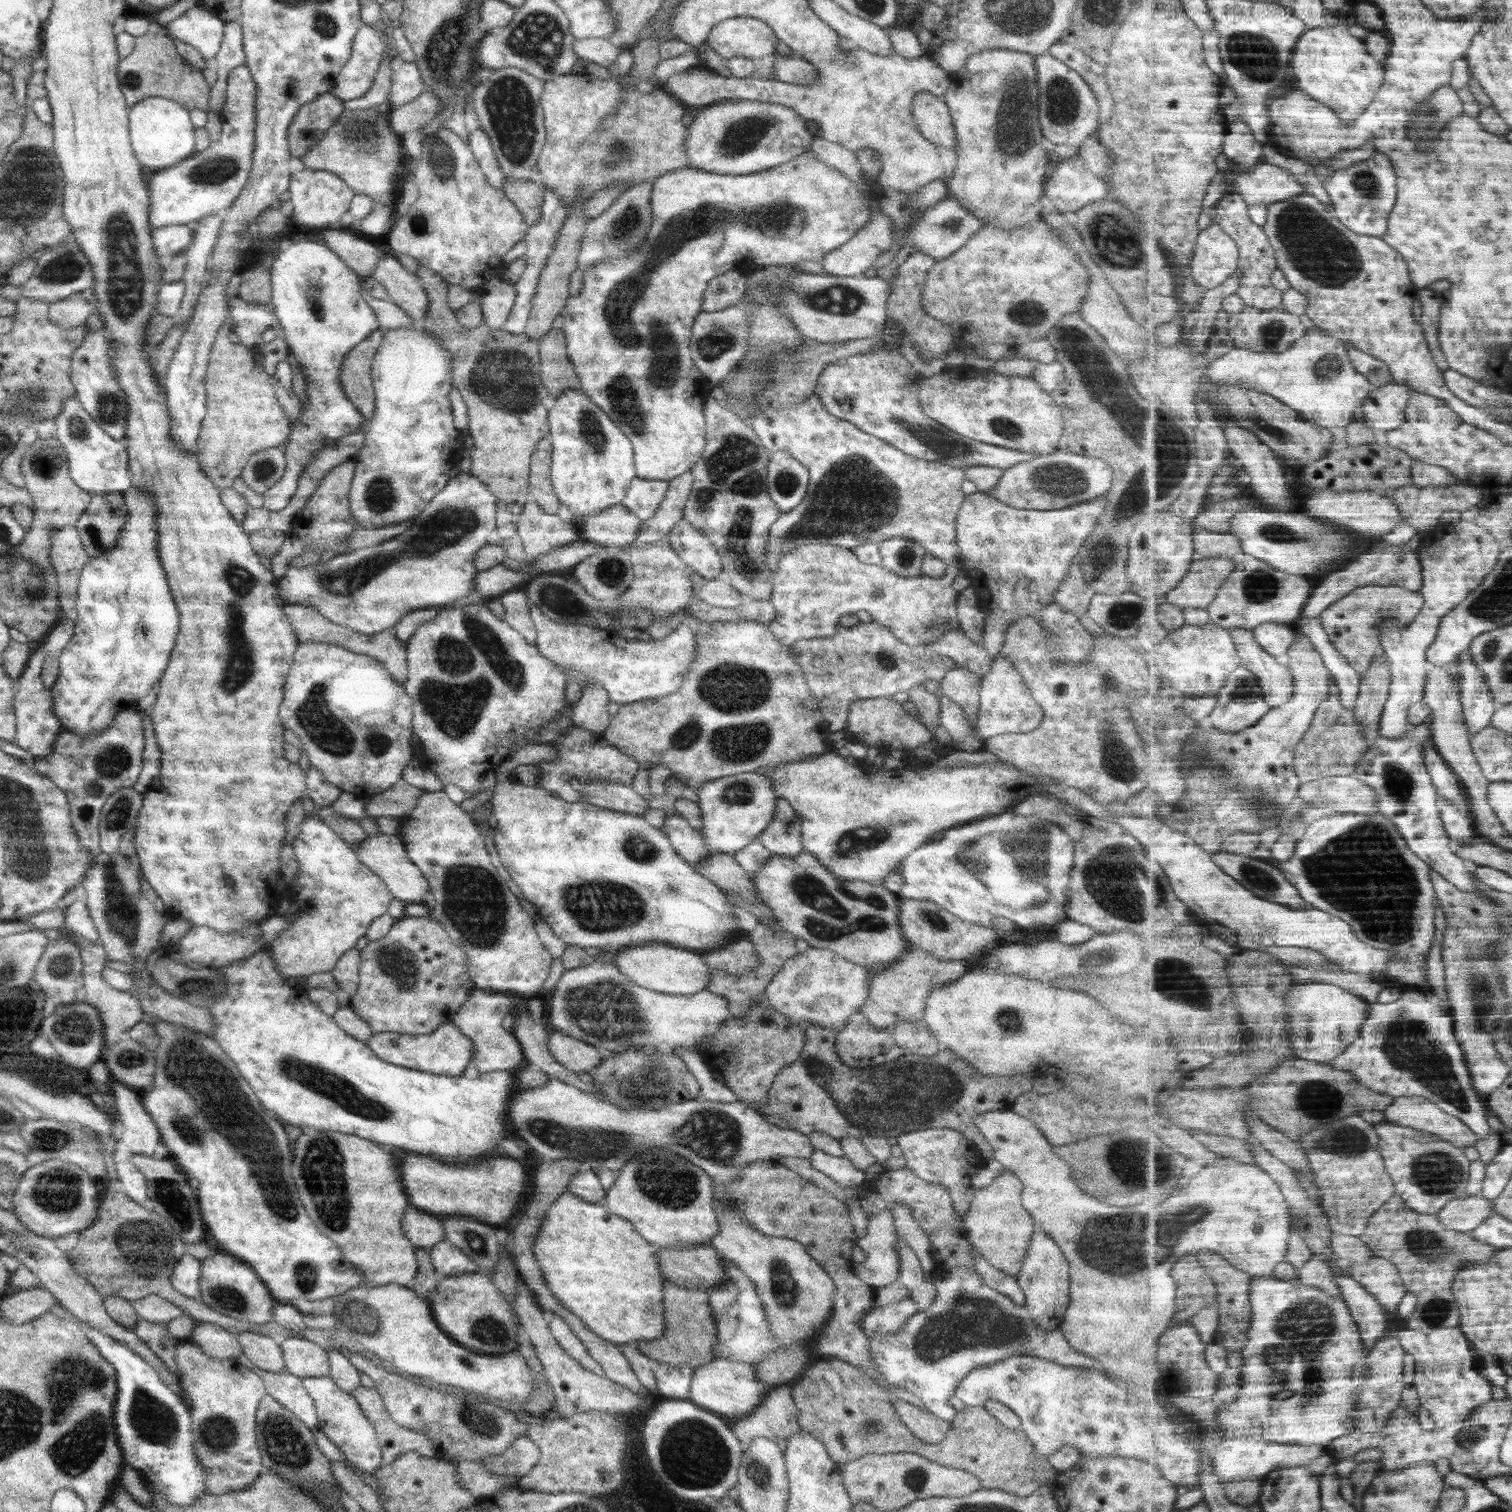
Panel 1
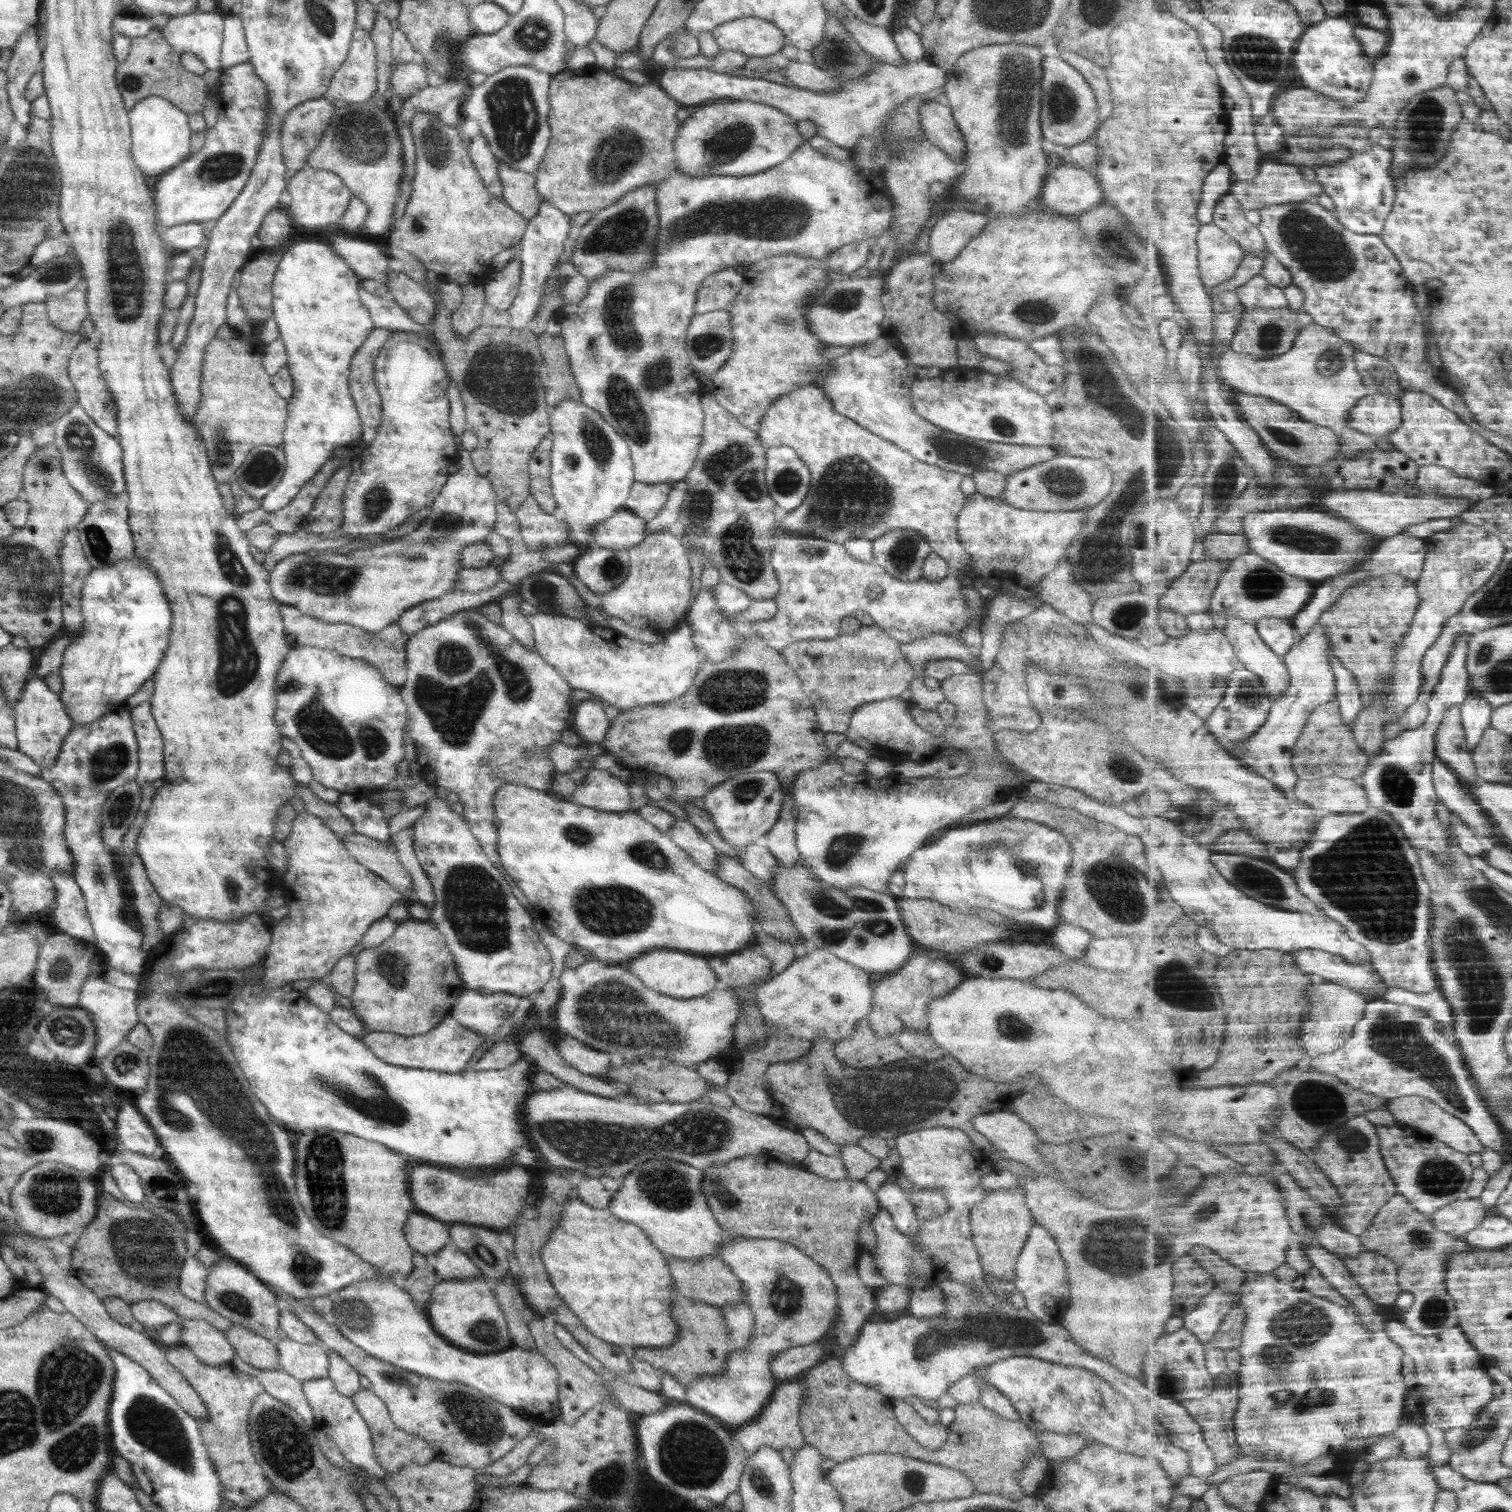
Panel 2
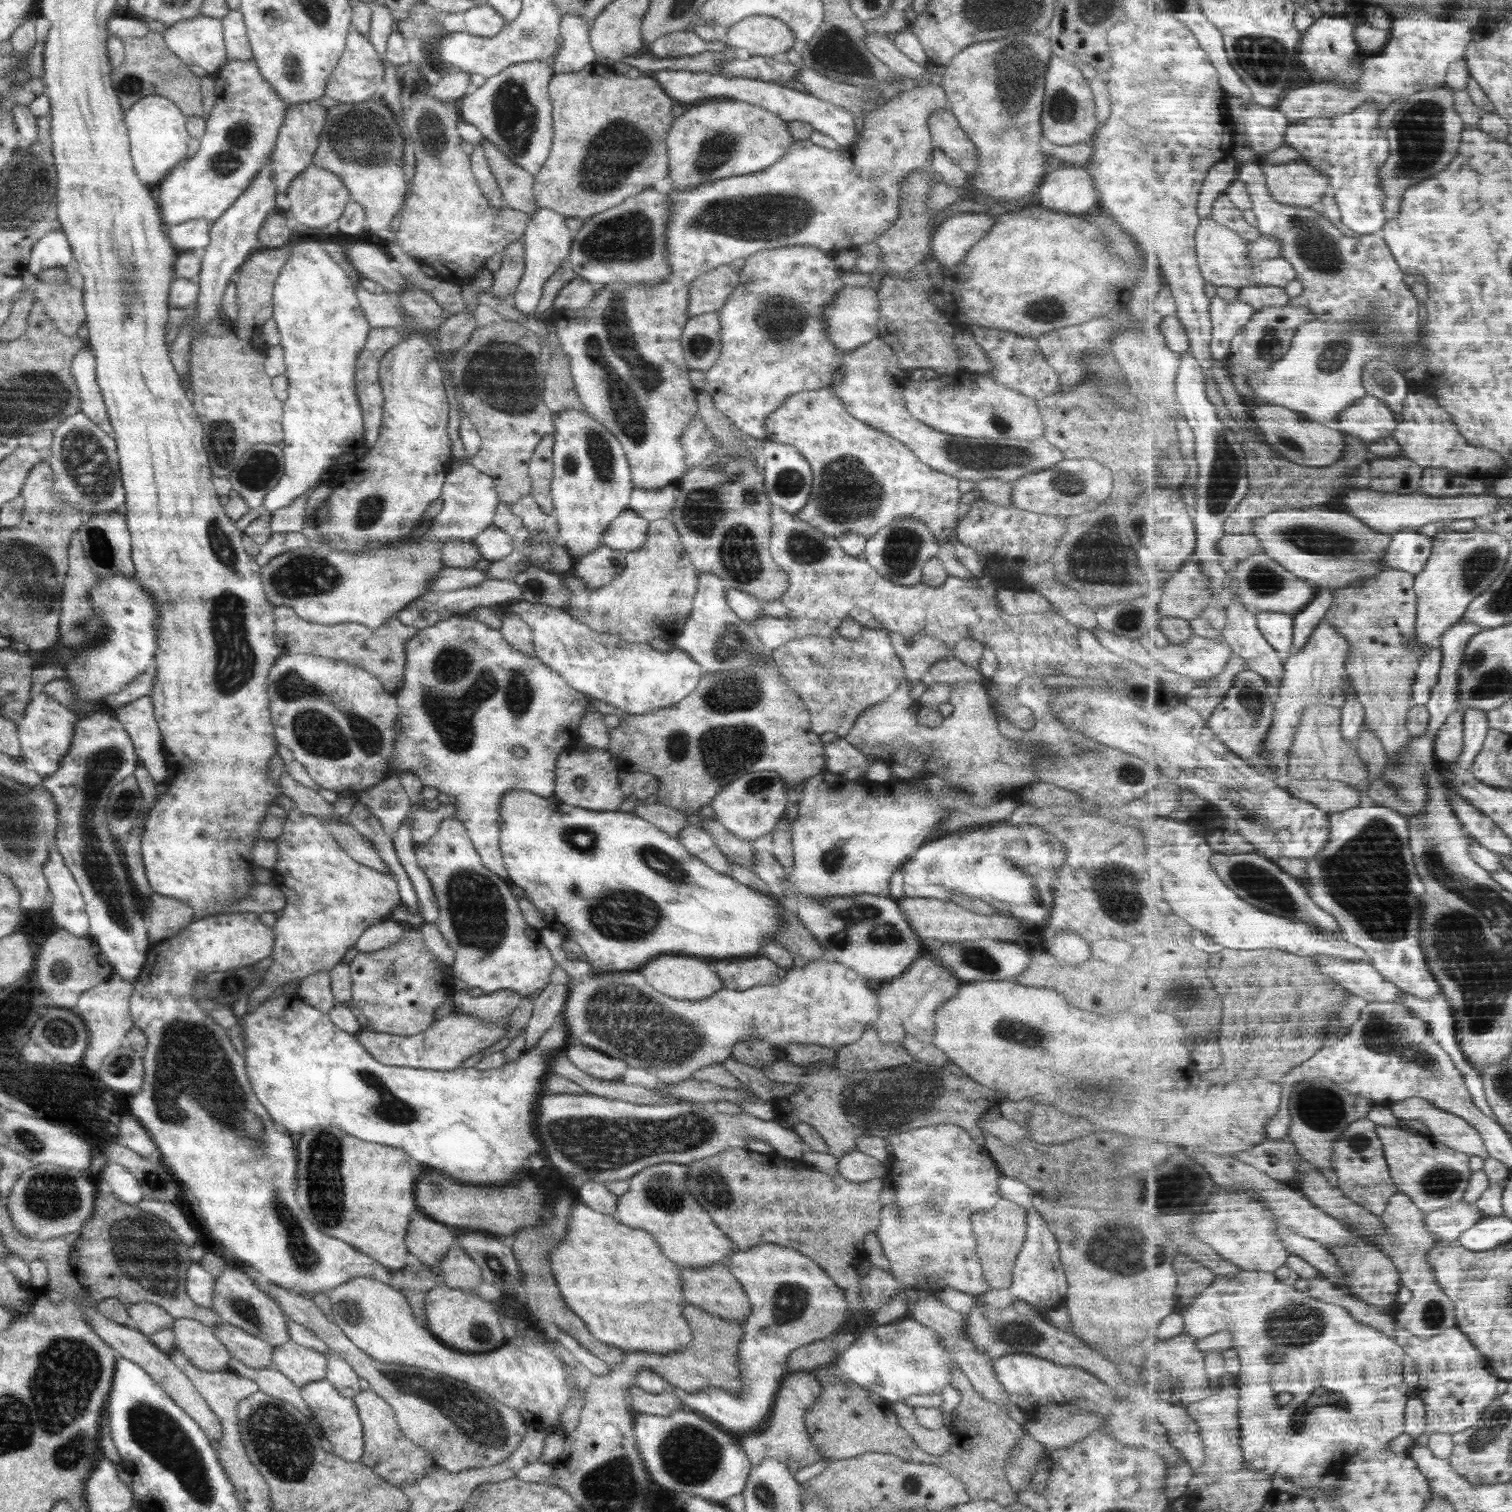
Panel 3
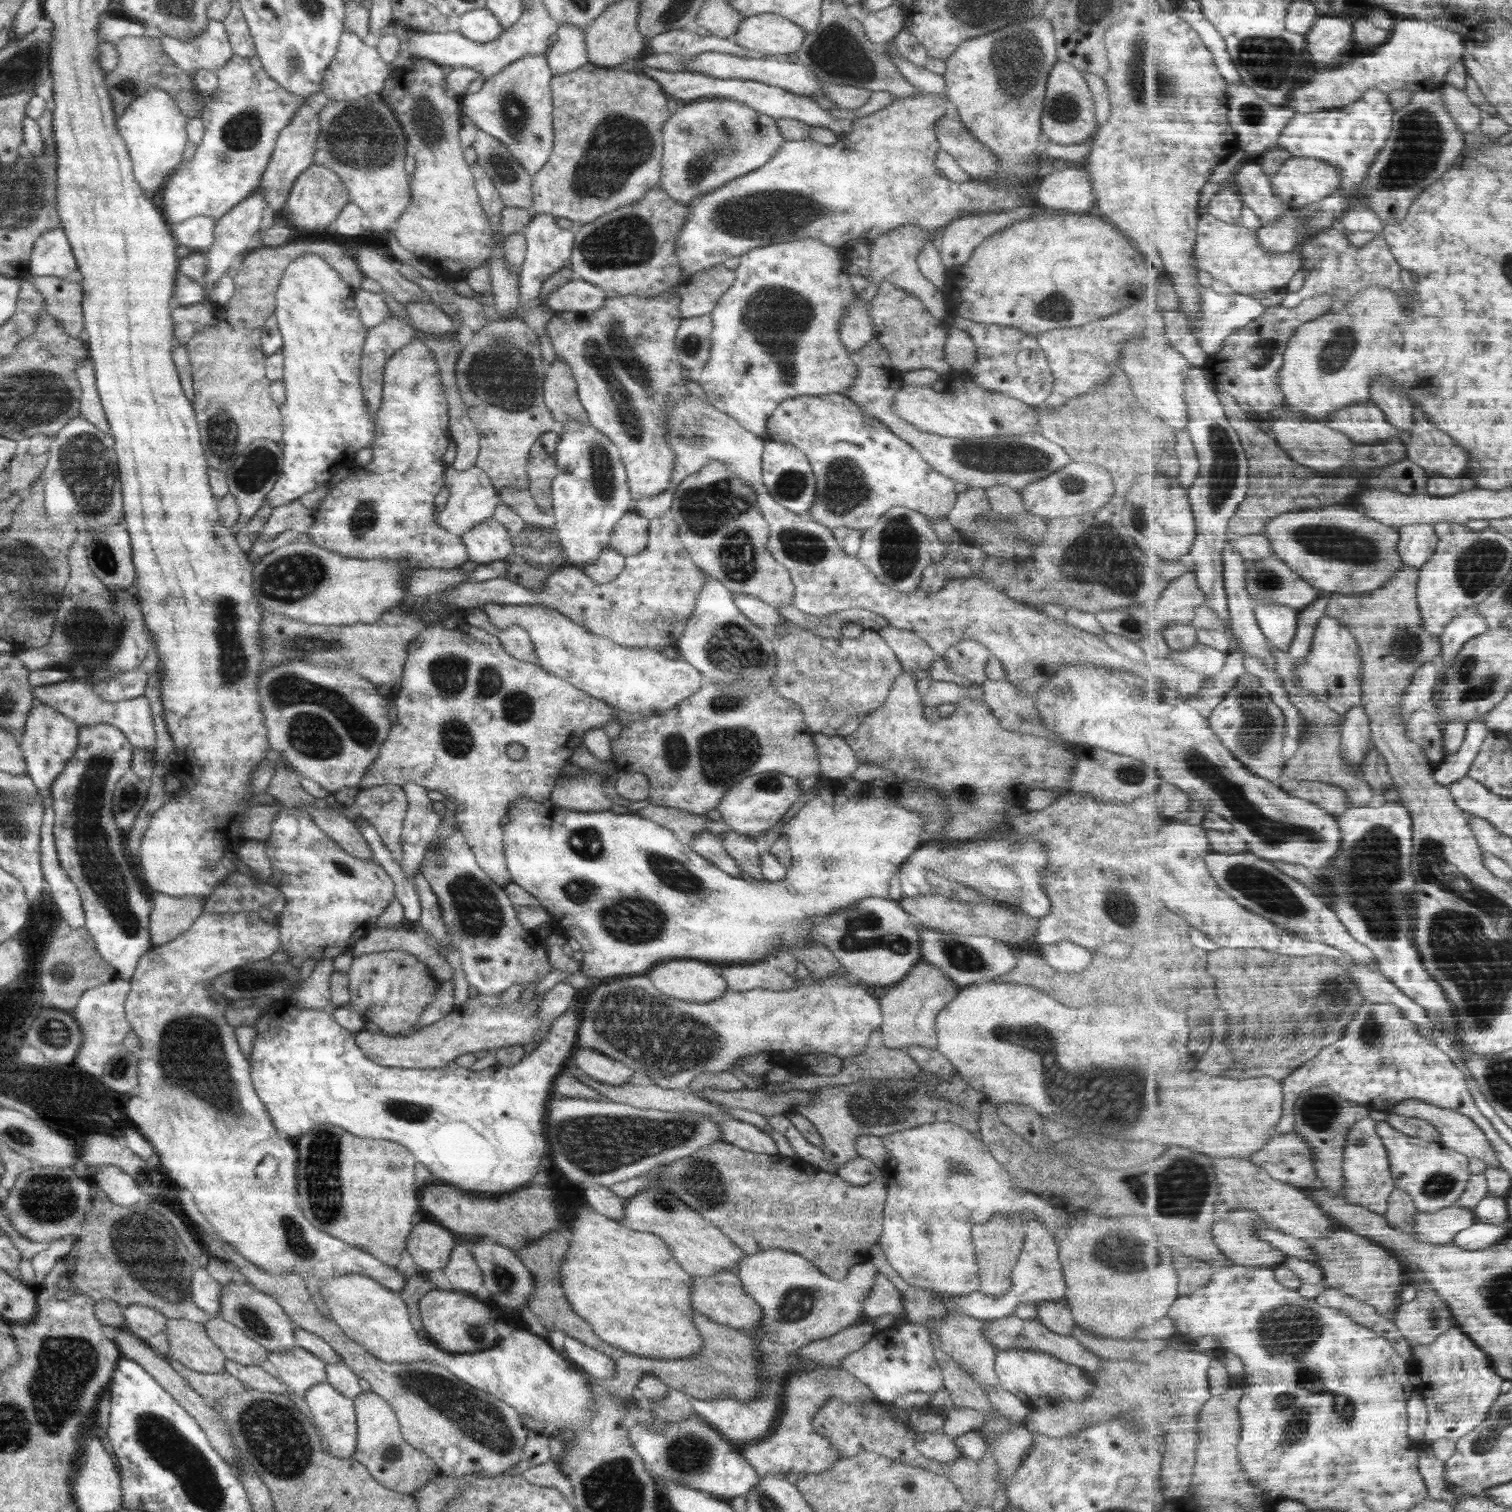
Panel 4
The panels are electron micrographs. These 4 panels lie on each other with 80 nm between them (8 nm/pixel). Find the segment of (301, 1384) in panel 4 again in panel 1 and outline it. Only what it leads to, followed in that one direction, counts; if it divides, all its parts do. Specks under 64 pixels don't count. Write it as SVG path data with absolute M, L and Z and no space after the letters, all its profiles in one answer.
M299 1336L286 1338L281 1344L287 1372L294 1376L328 1377L330 1374L329 1356L325 1349L301 1339Z

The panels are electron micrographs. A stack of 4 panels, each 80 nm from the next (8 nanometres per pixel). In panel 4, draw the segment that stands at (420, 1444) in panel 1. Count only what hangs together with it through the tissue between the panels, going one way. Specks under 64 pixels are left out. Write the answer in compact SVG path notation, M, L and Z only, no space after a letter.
M362 1391L353 1398L353 1405L357 1418L357 1445L351 1458L363 1464L380 1484L392 1491L411 1495L442 1474L425 1452L404 1440L394 1409L380 1395Z

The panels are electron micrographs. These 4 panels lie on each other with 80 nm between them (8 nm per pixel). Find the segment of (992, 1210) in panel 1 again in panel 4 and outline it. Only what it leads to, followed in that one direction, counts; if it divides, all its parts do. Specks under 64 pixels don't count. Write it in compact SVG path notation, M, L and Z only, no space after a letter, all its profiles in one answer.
M994 1216L988 1224L976 1224L972 1228L972 1244L976 1250L976 1264L979 1266L978 1292L987 1296L1000 1297L1012 1289L1011 1274L1017 1263L1024 1242L1022 1220L1018 1216L1004 1220Z

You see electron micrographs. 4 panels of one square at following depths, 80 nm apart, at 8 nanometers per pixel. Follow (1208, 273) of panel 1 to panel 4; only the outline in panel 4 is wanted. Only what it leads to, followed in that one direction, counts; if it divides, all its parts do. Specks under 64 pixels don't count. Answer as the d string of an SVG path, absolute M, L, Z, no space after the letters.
M1208 213L1199 222L1196 257L1199 268L1209 272L1215 280L1222 280L1236 292L1251 295L1272 289L1288 288L1292 279L1302 270L1304 257L1295 252L1267 252L1255 229L1230 224Z

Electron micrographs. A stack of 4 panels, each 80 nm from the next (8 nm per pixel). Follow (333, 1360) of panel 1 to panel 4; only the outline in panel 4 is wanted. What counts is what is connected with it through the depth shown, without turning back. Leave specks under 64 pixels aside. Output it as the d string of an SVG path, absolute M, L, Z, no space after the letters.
M343 1361L325 1365L327 1381L346 1398L356 1398L362 1391L370 1391L370 1384L359 1378Z

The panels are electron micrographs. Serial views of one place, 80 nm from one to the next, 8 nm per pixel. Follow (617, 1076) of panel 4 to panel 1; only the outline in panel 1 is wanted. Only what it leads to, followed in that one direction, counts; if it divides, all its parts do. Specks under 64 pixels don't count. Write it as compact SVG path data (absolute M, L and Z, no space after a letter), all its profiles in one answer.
M558 1031L549 1035L548 1049L557 1062L574 1072L585 1073L599 1065L602 1060L600 1052L590 1044Z

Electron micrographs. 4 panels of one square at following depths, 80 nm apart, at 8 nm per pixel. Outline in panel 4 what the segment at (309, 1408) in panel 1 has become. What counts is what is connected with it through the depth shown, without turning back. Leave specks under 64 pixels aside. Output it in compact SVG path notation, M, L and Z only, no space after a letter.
M225 1359L225 1371L235 1376L248 1388L260 1392L273 1392L274 1394L287 1396L287 1392L292 1391L285 1382L282 1382L278 1374L271 1373L266 1365L246 1366L233 1360Z

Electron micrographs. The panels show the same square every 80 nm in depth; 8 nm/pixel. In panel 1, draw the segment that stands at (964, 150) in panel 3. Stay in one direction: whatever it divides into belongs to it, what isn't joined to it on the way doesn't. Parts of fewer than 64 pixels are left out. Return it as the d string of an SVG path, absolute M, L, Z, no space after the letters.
M918 92L912 101L912 115L915 119L914 126L918 132L938 148L954 148L957 145L954 124L950 115L949 106L943 101L942 97L934 97L928 92Z

